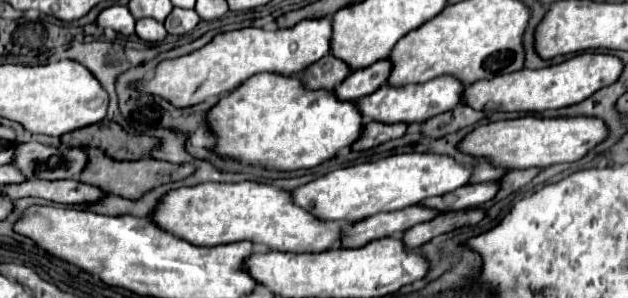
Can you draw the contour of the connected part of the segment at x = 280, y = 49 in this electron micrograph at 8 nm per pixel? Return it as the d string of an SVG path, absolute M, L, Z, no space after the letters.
M332 17L326 19L310 19L300 21L290 29L238 29L216 35L202 49L178 57L166 59L156 67L156 77L152 81L142 81L142 87L136 87L146 93L160 95L168 99L176 107L192 107L204 103L210 97L218 97L222 93L230 93L240 87L246 79L258 73L280 73L280 75L300 75L330 53L332 43Z

